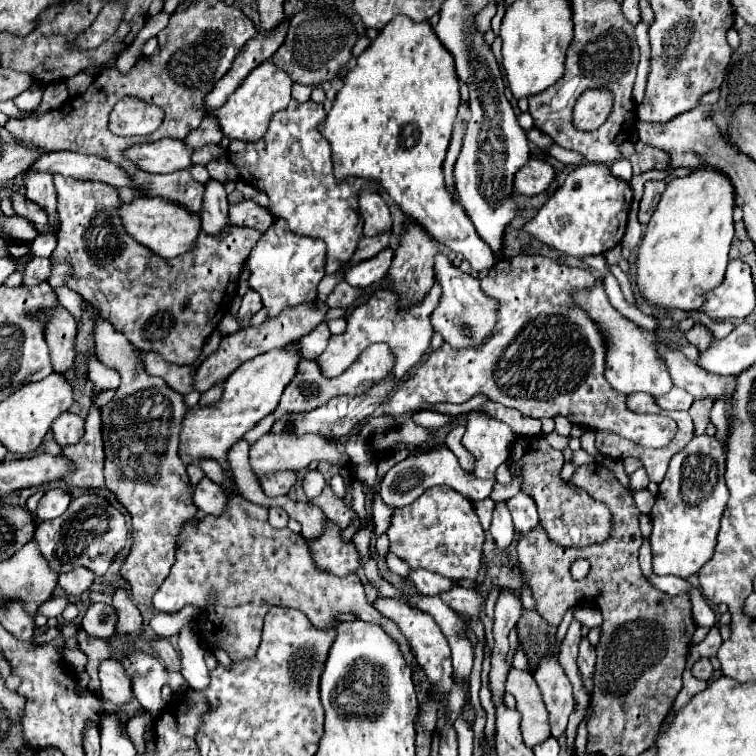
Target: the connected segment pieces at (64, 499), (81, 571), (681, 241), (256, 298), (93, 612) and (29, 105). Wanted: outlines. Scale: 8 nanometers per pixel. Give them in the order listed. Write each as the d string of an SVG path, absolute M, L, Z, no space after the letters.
M50 489L50 491L46 491L46 495L40 499L38 509L36 509L36 515L38 515L40 521L54 519L54 517L62 515L62 513L68 509L68 503L70 503L70 501L72 501L70 491L66 491L66 489Z
M76 567L76 569L60 575L58 587L62 587L68 595L82 595L94 583L94 579L96 579L96 575L90 569Z
M710 165L694 167L692 173L666 185L638 247L636 261L638 289L652 305L696 311L704 303L704 293L720 285L734 237L734 205L736 189L732 181Z
M248 291L242 297L242 305L240 305L240 319L250 319L256 311L260 311L260 295L256 291Z
M90 603L84 617L82 627L88 635L98 639L110 639L116 635L116 623L118 615L112 605L108 603Z
M43 83L34 84L30 89L15 97L13 101L20 110L33 111L40 104L45 88L46 85Z

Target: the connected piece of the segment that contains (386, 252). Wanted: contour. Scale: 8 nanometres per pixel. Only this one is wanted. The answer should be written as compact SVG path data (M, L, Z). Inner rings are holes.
M392 247L382 249L378 255L366 259L366 261L360 261L358 265L352 265L352 269L346 271L346 281L348 281L350 285L368 287L368 285L374 283L374 281L384 279L386 273L388 273L388 269L390 269L392 257L394 257Z

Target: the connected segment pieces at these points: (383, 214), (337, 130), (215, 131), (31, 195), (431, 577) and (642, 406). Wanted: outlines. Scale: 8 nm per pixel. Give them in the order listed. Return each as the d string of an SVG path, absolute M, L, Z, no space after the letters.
M362 189L358 199L360 199L358 201L360 215L364 219L364 235L376 235L392 227L388 205L376 191Z
M400 15L378 33L368 49L364 49L364 53L356 59L356 65L346 73L344 87L338 91L320 129L332 145L336 179L350 175L378 179L406 215L414 217L442 245L450 247L454 253L462 253L474 271L482 271L493 266L492 249L476 233L470 217L460 209L460 205L454 205L442 175L442 163L460 107L458 87L460 83L454 69L454 57L440 43L432 25L428 21L412 23L412 19Z
M206 115L200 123L198 129L194 129L184 141L190 149L196 149L196 147L202 147L202 145L208 145L208 143L220 143L224 137L222 129L220 129L220 123L216 117L210 117Z
M28 173L24 177L24 187L26 187L26 197L40 205L48 213L48 225L50 233L56 235L60 221L58 221L58 211L56 211L56 189L52 183L52 175L48 173Z
M424 569L410 571L410 579L414 581L416 589L418 589L422 595L440 595L440 593L450 591L450 589L454 587L454 581L452 581L452 579L442 577L442 575L438 575L438 573L424 571Z
M636 393L636 409L640 409L642 413L660 413L662 409L658 409L658 405L654 403L652 397L648 397L648 393Z

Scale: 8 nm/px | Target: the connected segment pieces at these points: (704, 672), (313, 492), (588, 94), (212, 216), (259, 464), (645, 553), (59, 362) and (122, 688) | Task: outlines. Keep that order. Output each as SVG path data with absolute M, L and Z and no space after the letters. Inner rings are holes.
M700 659L700 661L696 661L694 667L692 667L692 675L694 675L696 679L702 679L702 681L710 681L712 673L714 673L714 669L712 669L712 665L710 665L708 659Z
M318 469L306 471L306 475L302 479L302 487L304 487L304 493L306 493L308 499L318 497L322 493L322 489L324 489L324 477L322 477L322 473Z
M606 87L586 89L576 99L576 105L572 111L574 129L580 129L580 131L598 129L612 113L612 107L614 107L614 101L612 101L610 89L606 89Z
M210 179L204 183L204 201L200 209L200 219L202 219L202 229L208 235L220 233L224 225L228 225L226 219L228 213L228 201L226 201L226 191L224 185Z
M266 433L262 435L256 443L250 445L250 467L254 471L254 475L260 479L262 475L270 475L276 471L302 471L310 465L310 461L328 461L334 465L344 463L340 451L332 445L330 439L326 437L316 437L316 435L292 435L292 433Z
M644 541L642 547L640 547L640 567L642 567L644 577L652 575L652 551L650 551L650 543L648 541Z
M60 307L60 313L48 323L48 347L50 347L50 359L52 367L56 373L66 373L76 359L76 321L66 311Z
M104 659L98 667L98 677L102 681L102 693L110 703L124 705L132 699L128 675L124 669L120 669L120 663L116 659Z

